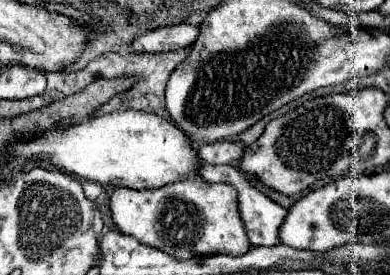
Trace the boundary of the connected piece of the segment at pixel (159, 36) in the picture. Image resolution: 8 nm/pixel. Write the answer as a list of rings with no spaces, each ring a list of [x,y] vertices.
[[[181,22],[181,24],[173,24],[173,26],[163,26],[157,30],[151,30],[139,38],[133,40],[129,50],[135,50],[139,54],[143,52],[171,52],[177,48],[187,48],[197,40],[199,34],[199,26],[193,26],[189,22]]]

